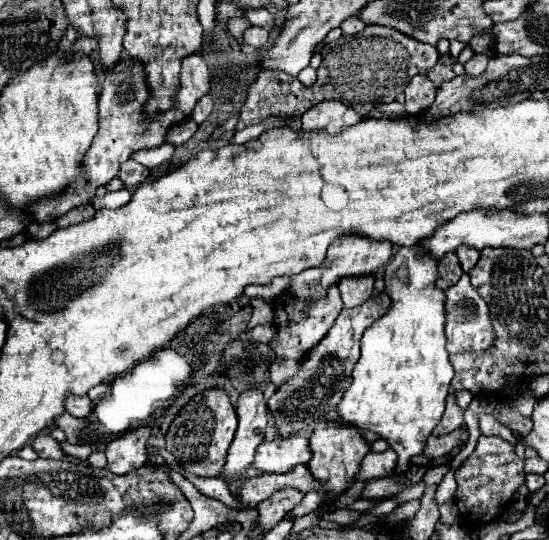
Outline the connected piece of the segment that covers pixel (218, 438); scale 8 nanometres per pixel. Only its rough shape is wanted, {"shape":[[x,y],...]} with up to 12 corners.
{"shape":[[223,390],[195,396],[165,440],[183,474],[215,478],[237,430]]}

